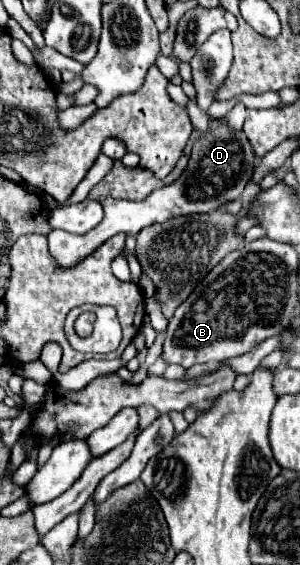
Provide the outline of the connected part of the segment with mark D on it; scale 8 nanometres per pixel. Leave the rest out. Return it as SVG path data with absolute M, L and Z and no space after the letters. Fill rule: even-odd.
M221 123L217 129L203 133L193 143L193 151L191 151L189 163L185 167L185 173L177 181L173 181L167 187L155 189L143 201L116 200L111 197L100 200L104 210L103 221L85 235L73 235L67 231L51 231L49 233L49 253L55 259L57 267L71 269L73 265L81 263L89 253L93 253L97 247L101 247L109 237L113 237L117 233L137 235L143 227L149 227L153 223L163 223L171 217L207 213L207 211L219 209L219 207L227 205L229 201L235 201L241 197L245 185L253 177L253 169L255 169L255 153L251 149L251 143L245 137L245 133L233 131L225 123Z

